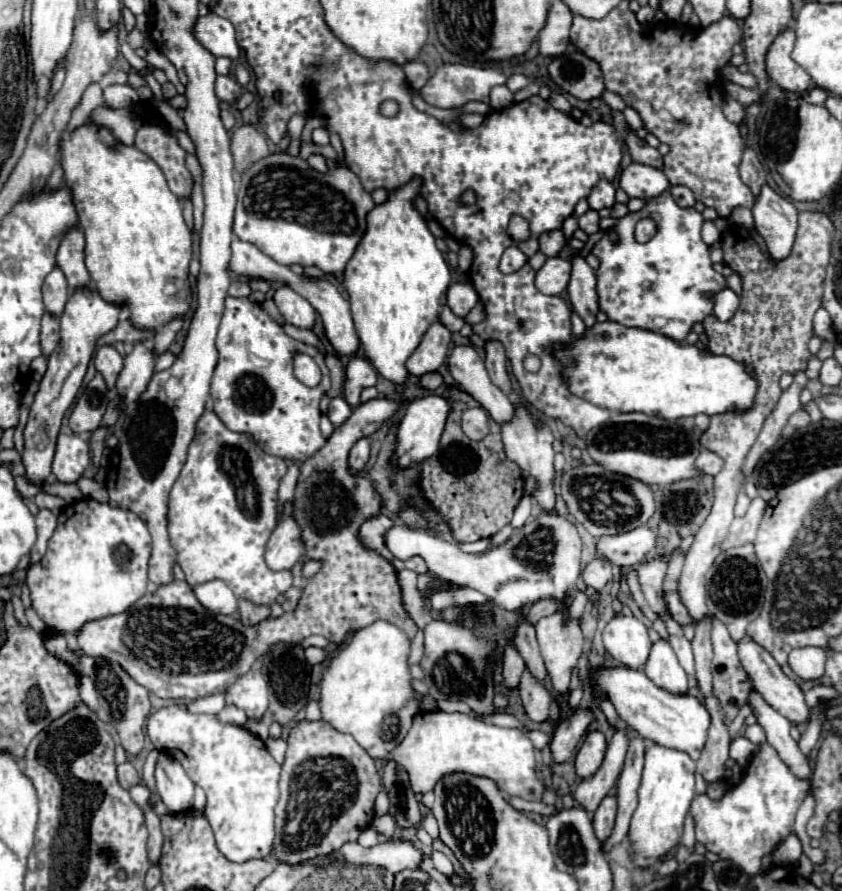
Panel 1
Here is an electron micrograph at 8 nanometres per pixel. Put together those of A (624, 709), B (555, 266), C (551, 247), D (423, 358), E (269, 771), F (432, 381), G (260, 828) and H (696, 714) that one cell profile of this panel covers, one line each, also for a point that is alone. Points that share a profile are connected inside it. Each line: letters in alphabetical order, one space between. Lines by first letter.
A H
B
C
D
E G
F

